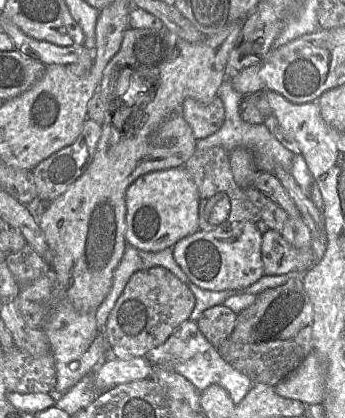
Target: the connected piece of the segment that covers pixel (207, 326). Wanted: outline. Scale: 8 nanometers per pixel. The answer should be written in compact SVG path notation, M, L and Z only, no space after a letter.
M223 304L215 305L201 314L197 320L197 326L204 337L218 348L232 333L237 316Z

